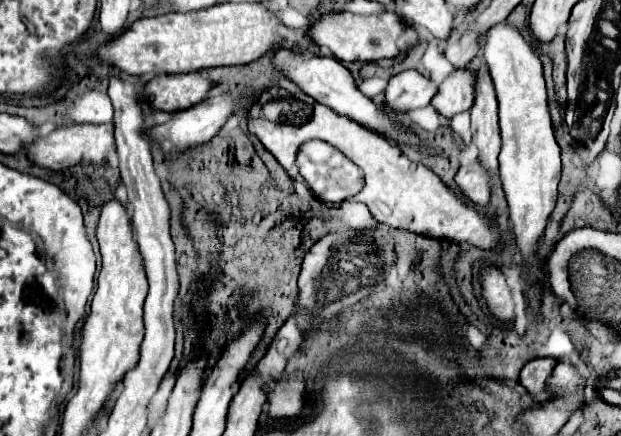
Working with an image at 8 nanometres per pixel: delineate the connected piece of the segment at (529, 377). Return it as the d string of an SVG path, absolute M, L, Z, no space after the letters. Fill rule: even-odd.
M534 358L530 360L522 372L520 372L520 386L528 390L528 394L534 398L534 402L546 402L550 400L550 392L546 388L546 380L556 366L554 358Z

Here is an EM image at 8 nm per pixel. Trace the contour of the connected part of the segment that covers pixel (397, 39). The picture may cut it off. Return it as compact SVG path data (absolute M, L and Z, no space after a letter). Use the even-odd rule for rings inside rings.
M328 12L322 14L318 20L314 20L314 24L308 28L308 36L318 46L326 46L334 54L334 58L344 62L356 62L356 60L374 62L380 58L396 58L398 54L406 54L412 46L418 44L418 32L412 26L404 26L394 12L382 12L378 16L356 16L352 12Z

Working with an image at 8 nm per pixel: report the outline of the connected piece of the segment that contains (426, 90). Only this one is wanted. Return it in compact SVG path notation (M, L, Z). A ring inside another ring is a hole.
M406 70L388 80L384 92L384 104L396 112L408 112L430 104L438 86L416 70Z

